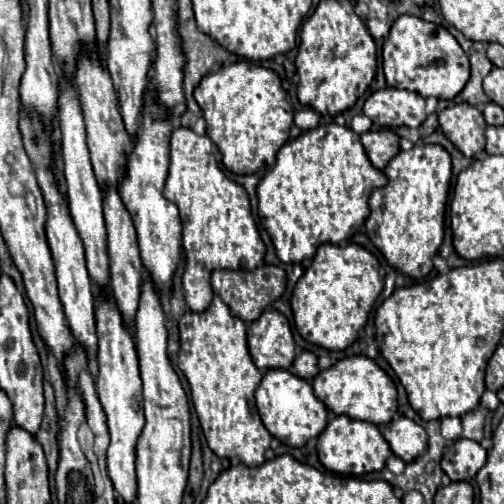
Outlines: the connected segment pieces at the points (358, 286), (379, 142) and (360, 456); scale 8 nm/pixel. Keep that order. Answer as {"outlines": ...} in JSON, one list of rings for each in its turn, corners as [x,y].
{"outlines":[[[[324,244],[318,248],[312,266],[302,274],[292,292],[294,324],[300,336],[312,344],[328,350],[344,350],[366,324],[368,314],[382,292],[382,278],[378,274],[378,258],[358,244],[334,246]]],[[[378,130],[378,132],[364,132],[360,136],[366,154],[370,162],[378,168],[384,170],[390,158],[394,158],[400,152],[400,136],[392,130]]],[[[336,416],[328,422],[328,426],[324,428],[324,432],[318,436],[318,458],[320,462],[336,474],[368,474],[368,472],[376,472],[382,470],[386,466],[388,456],[392,454],[390,444],[386,442],[386,438],[382,436],[382,432],[378,430],[376,424],[372,422],[362,422],[362,420],[354,420],[350,416]]]]}

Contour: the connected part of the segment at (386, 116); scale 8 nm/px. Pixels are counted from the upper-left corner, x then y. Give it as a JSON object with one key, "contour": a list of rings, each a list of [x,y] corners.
{"contour":[[[382,88],[368,96],[368,100],[364,102],[364,114],[376,126],[418,128],[426,120],[424,106],[426,106],[424,98],[416,92],[398,90],[398,88]]]}

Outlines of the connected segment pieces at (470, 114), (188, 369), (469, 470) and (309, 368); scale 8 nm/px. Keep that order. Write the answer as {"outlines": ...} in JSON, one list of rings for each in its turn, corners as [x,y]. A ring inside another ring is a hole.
{"outlines":[[[[462,102],[452,108],[444,108],[438,118],[444,136],[450,138],[464,156],[474,158],[484,150],[486,120],[482,112],[476,110],[476,106]]],[[[214,296],[208,310],[188,310],[180,318],[178,330],[178,368],[190,384],[192,402],[210,450],[220,458],[236,456],[246,466],[260,466],[264,462],[264,452],[270,448],[272,436],[262,424],[254,400],[254,390],[260,384],[262,372],[256,368],[248,352],[246,324],[230,314],[230,308],[220,296]]],[[[458,438],[456,442],[452,442],[444,450],[444,458],[440,462],[442,470],[454,482],[458,480],[470,482],[484,464],[486,464],[486,450],[478,442],[466,438]]],[[[304,350],[304,352],[294,360],[292,372],[294,372],[296,376],[300,376],[300,378],[308,378],[308,380],[310,380],[310,378],[314,378],[314,376],[320,372],[318,358],[316,358],[312,352]]]]}

